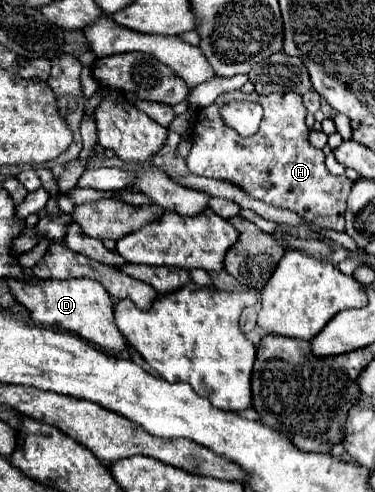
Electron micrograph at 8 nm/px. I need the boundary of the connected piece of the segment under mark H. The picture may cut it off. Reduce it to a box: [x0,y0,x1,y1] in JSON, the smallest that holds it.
[187,90,353,232]

